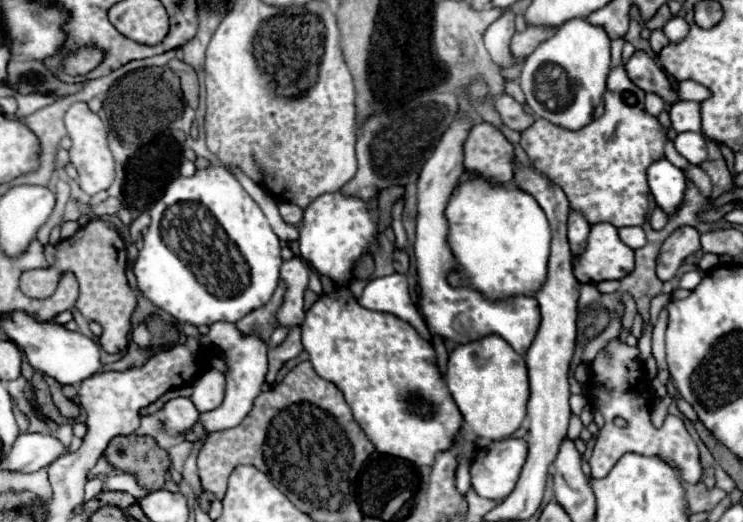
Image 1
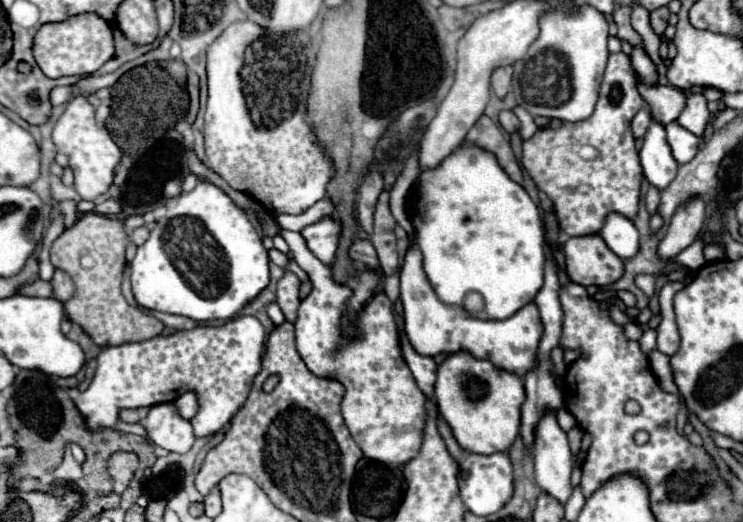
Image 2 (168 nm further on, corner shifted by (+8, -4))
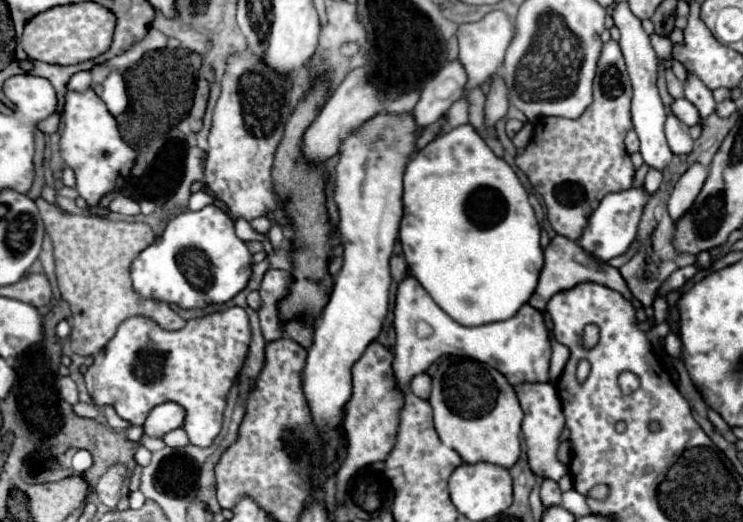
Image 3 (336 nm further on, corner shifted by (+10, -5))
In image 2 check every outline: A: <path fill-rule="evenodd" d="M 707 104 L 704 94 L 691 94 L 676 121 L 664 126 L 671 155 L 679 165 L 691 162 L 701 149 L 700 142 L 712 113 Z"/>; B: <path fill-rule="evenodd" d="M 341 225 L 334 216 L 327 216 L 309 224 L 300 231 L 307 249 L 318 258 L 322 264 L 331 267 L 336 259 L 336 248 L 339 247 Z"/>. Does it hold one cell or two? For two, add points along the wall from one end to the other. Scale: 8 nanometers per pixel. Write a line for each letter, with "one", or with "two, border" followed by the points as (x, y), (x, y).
A: two, border (675, 121), (688, 131), (701, 139)
B: one

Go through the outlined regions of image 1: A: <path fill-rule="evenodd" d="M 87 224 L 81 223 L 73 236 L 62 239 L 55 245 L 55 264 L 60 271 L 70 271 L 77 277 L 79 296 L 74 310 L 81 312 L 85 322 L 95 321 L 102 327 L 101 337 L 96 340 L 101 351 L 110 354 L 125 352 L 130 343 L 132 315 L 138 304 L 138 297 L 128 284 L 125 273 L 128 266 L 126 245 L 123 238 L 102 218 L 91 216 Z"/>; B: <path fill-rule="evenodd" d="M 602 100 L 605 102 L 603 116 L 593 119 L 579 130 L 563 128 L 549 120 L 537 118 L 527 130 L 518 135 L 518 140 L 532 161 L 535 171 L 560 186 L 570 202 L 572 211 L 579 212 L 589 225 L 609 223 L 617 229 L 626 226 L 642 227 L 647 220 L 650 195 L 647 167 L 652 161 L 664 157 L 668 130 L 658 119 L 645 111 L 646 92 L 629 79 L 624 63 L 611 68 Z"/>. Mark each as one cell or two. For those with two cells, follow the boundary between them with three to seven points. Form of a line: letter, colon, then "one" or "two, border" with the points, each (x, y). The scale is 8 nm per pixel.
A: one
B: one

